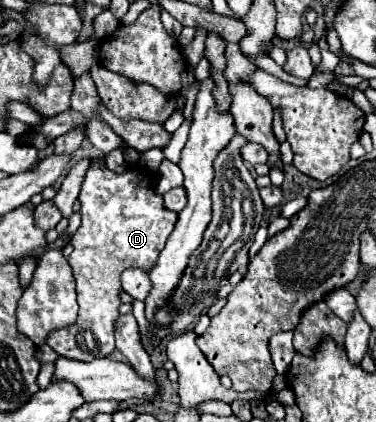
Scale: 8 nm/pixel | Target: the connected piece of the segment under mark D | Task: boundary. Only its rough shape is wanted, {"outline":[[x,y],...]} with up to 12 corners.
{"outline":[[139,166],[89,168],[69,264],[79,316],[47,344],[115,350],[121,272],[151,270],[177,212]]}

